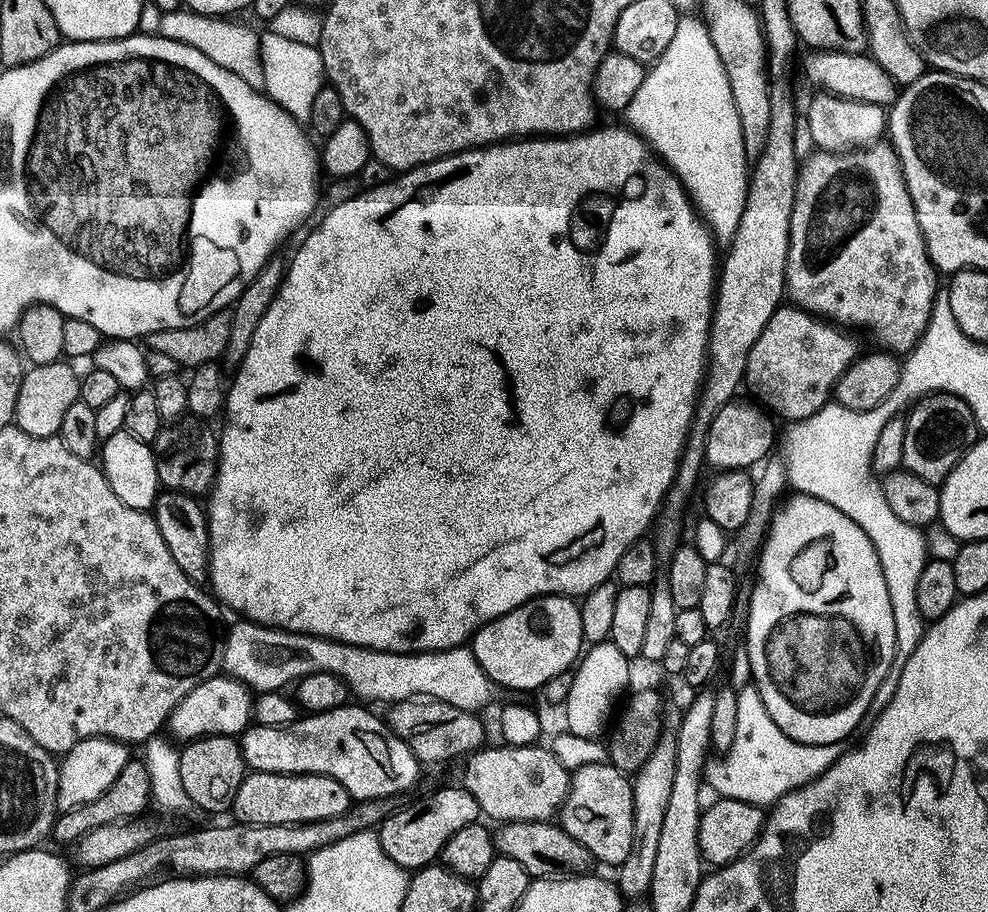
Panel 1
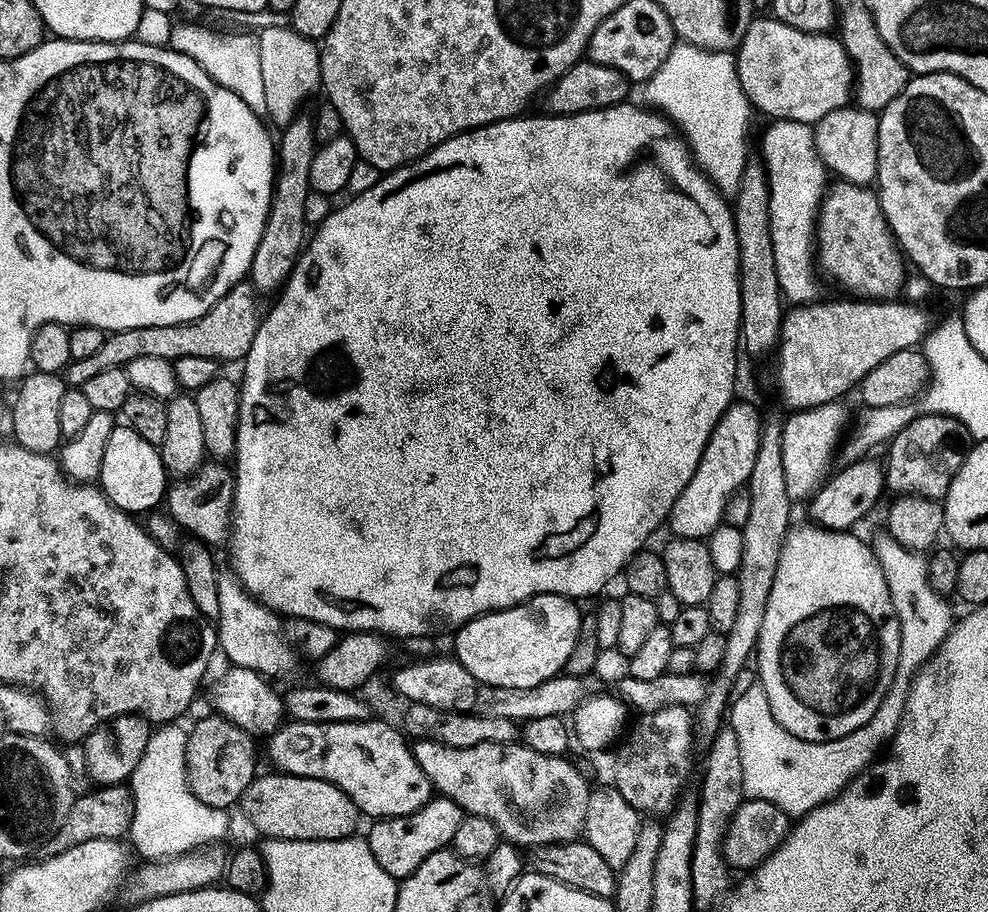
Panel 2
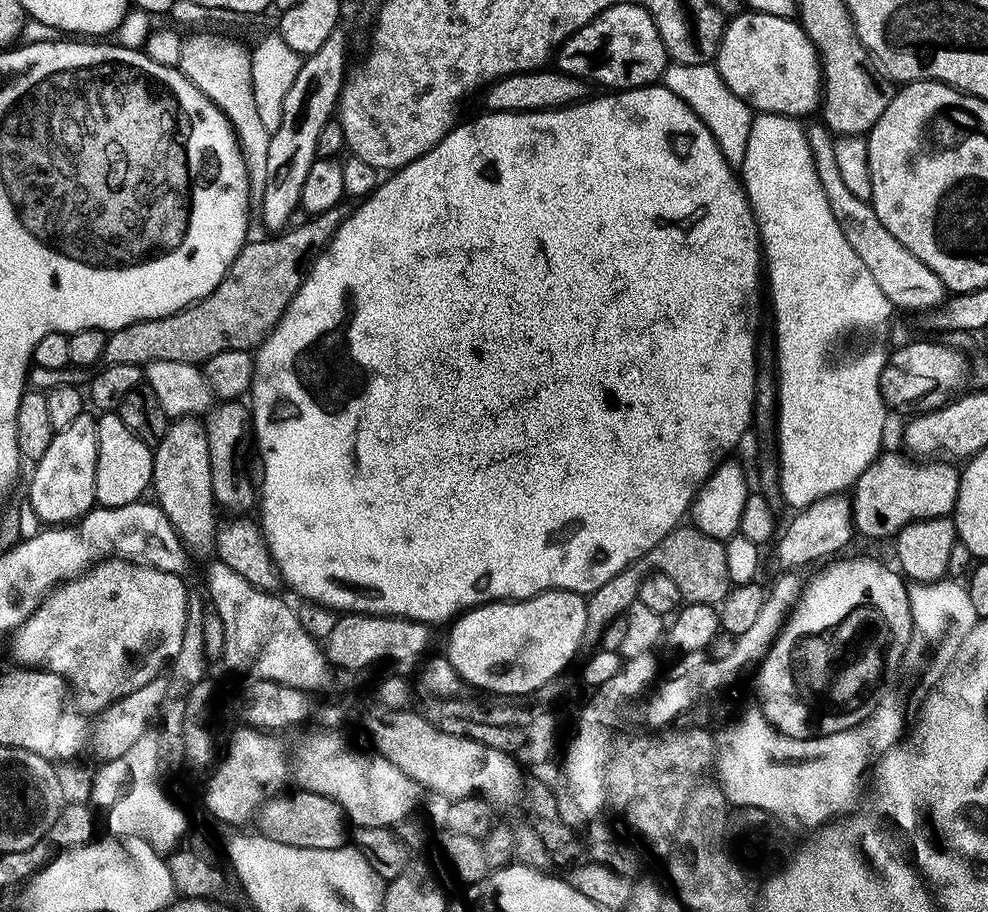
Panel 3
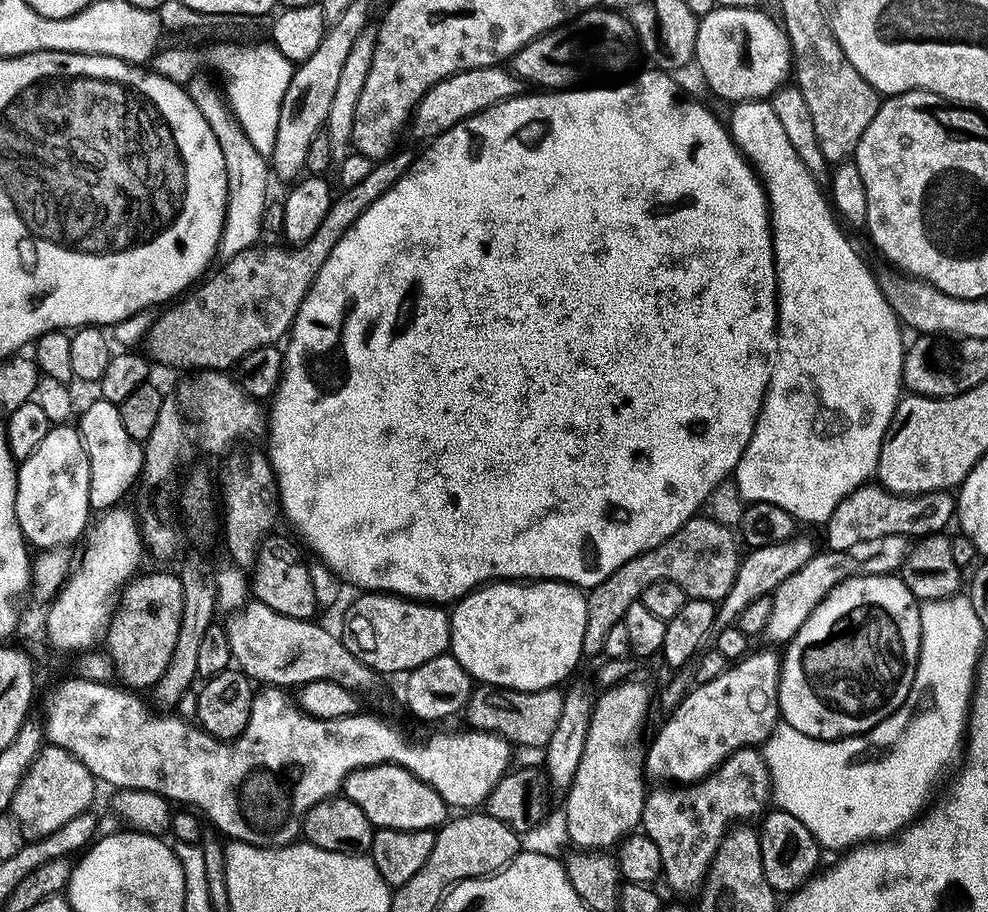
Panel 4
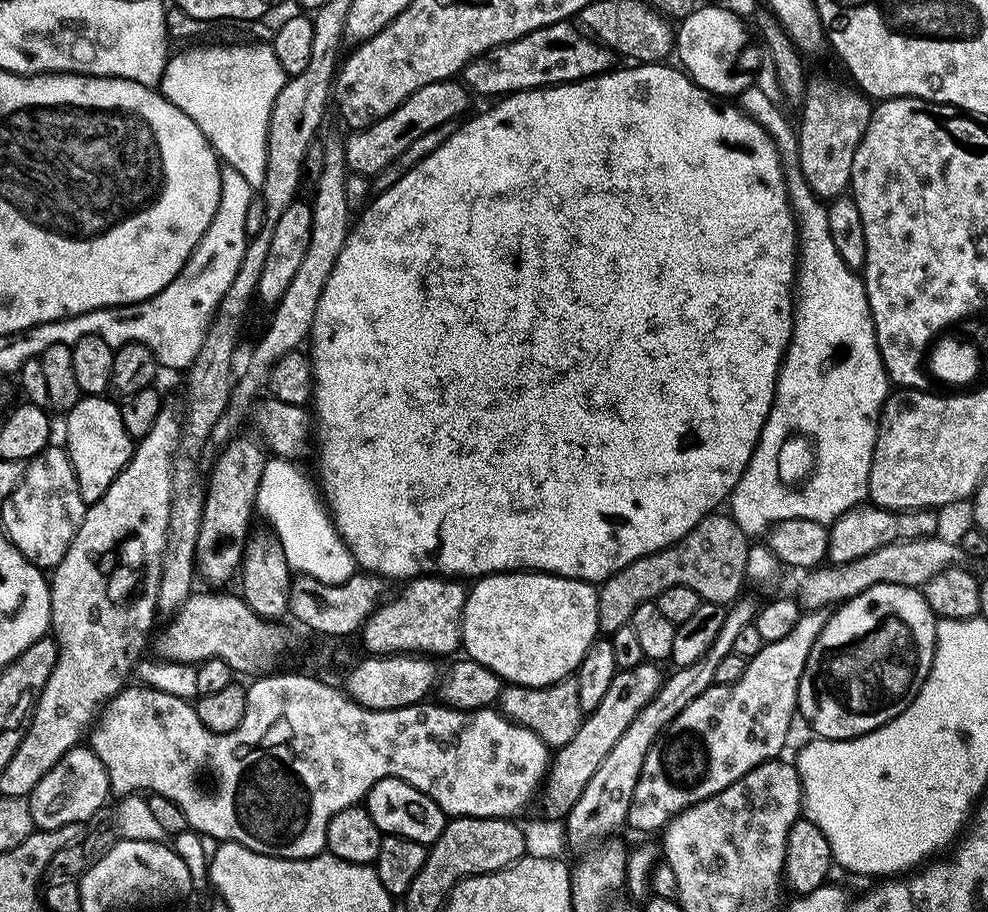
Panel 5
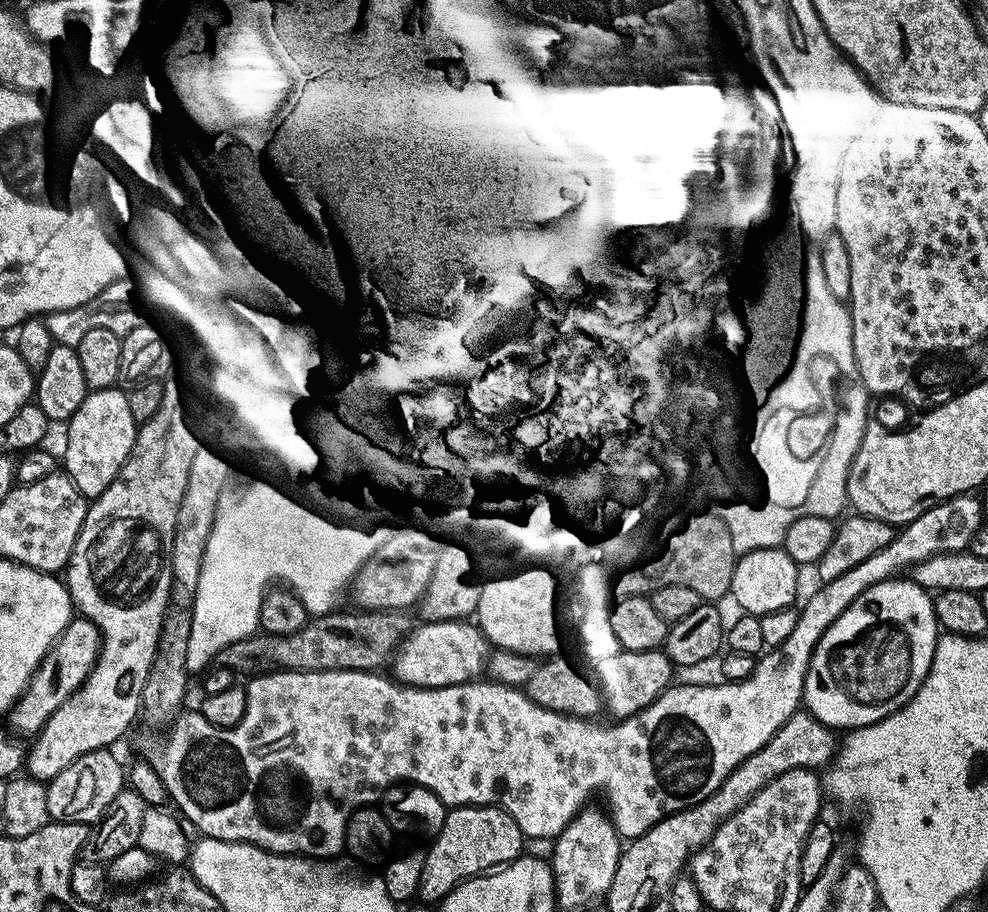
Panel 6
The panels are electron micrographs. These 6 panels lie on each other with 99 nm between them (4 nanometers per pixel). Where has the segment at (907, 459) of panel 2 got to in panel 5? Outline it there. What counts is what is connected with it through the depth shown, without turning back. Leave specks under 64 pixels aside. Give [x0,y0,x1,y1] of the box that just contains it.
[827,502,940,564]

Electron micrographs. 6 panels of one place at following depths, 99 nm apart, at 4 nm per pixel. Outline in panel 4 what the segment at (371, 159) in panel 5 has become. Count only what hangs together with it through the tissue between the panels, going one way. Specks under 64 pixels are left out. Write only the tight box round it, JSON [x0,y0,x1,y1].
[411,64,525,142]

